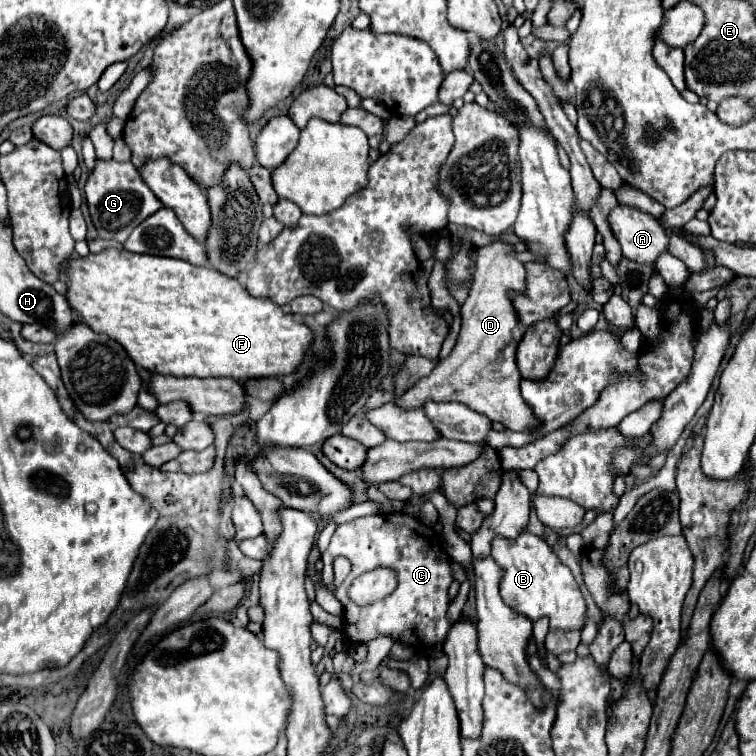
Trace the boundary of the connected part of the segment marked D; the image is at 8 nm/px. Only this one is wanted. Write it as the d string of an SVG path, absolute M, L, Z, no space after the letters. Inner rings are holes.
M495 240L487 246L477 248L477 270L475 270L473 286L469 290L469 298L461 306L461 332L459 332L455 348L443 362L437 362L437 366L433 368L429 376L421 378L411 390L407 390L399 400L395 400L395 404L409 410L409 408L421 408L425 400L437 400L437 402L451 400L451 402L463 402L469 408L485 414L489 420L497 420L505 428L515 430L515 432L527 432L537 426L537 420L533 418L531 408L521 398L519 370L515 364L515 352L517 352L517 344L523 338L523 330L519 324L519 316L513 308L511 292L525 294L525 274L527 274L525 264L519 262L515 254L517 254L515 246L503 240Z

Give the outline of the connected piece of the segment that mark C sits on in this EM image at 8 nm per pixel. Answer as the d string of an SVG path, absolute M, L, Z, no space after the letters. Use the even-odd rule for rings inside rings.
M403 512L395 514L371 514L361 516L351 522L339 524L335 530L329 548L323 554L323 584L333 588L333 596L343 604L345 628L343 636L347 646L367 644L377 636L389 636L395 642L403 644L421 644L433 646L447 638L447 632L455 622L447 618L447 608L451 604L449 586L453 582L451 564L453 560L445 552L439 534L425 526L419 518L413 518ZM336 556L347 556L353 564L351 574L339 584L333 584L333 563ZM391 568L397 574L397 588L379 602L369 606L357 606L349 600L347 590L351 582L369 570Z

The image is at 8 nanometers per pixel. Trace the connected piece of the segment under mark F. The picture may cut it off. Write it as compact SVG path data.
M105 248L99 254L89 252L83 258L71 258L65 264L65 274L65 298L71 310L79 312L93 332L107 334L119 342L137 366L153 374L215 376L239 382L249 378L283 376L297 370L303 352L313 342L311 330L303 322L297 322L291 312L271 304L271 300L251 296L237 278L221 276L205 266L191 266L185 260Z

